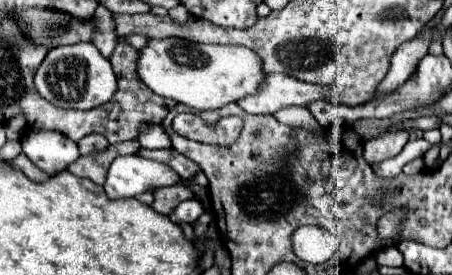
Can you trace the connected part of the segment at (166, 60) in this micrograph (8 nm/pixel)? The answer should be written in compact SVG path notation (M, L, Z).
M181 38L149 40L149 46L141 50L137 72L155 94L195 110L219 110L249 94L257 94L265 82L261 58L251 48L195 44Z

